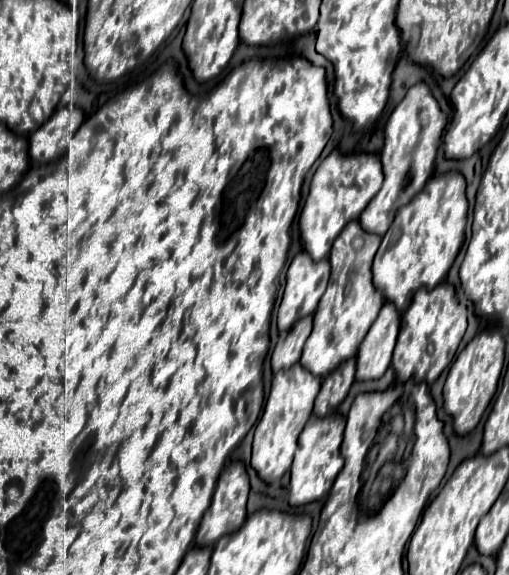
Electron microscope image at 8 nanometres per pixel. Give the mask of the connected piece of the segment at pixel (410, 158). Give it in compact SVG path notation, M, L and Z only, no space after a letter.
M423 83L411 87L405 99L395 107L385 125L385 145L379 155L383 163L385 181L381 191L371 199L371 205L367 205L367 209L359 217L359 223L367 233L385 235L397 211L425 187L427 179L433 175L433 161L437 155L445 123L447 123L445 113L439 109L435 97L427 91Z

